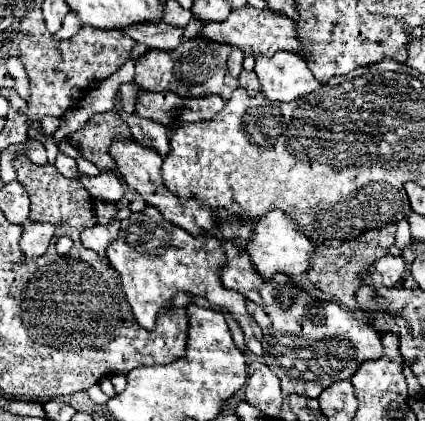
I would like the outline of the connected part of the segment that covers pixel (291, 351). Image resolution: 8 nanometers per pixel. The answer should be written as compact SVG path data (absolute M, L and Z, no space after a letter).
M232 241L224 243L224 251L226 251L226 267L222 267L222 283L226 289L234 289L238 293L242 293L246 299L254 301L256 305L260 305L266 315L272 319L272 325L268 329L264 329L264 365L268 365L280 379L280 389L282 395L290 395L290 393L298 393L298 395L306 395L310 399L318 397L328 385L340 381L340 379L350 379L352 373L358 369L358 365L362 361L370 361L370 359L378 359L382 357L382 343L380 343L380 333L366 325L366 321L356 319L350 311L346 311L344 307L340 307L334 301L326 301L326 299L314 299L312 295L308 295L304 289L300 289L292 277L288 277L286 273L276 273L276 277L272 277L272 281L264 281L256 269L252 269L252 261L248 257L248 253L244 249L238 249Z

